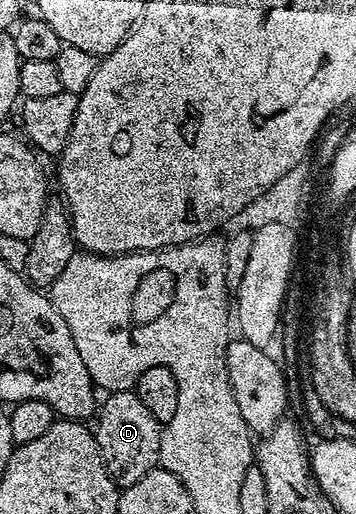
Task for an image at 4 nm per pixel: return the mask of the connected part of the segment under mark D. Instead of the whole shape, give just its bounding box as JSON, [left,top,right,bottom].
[95,390,163,489]

